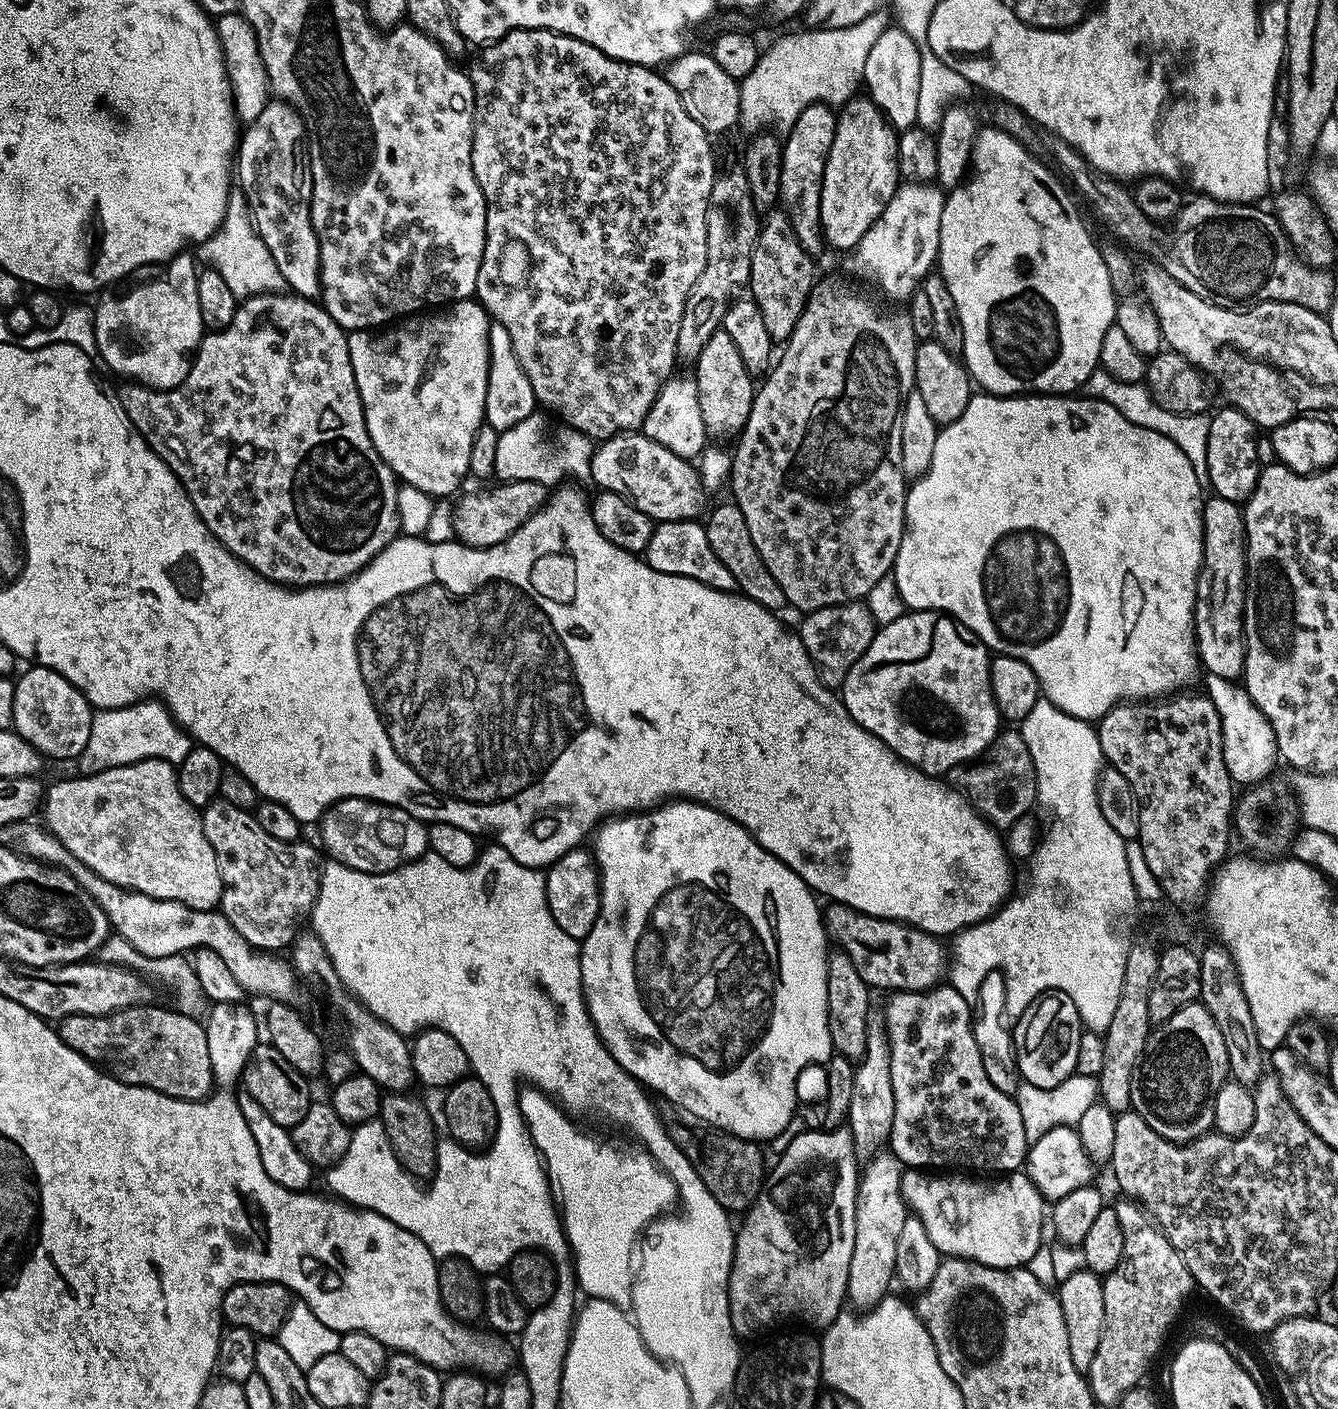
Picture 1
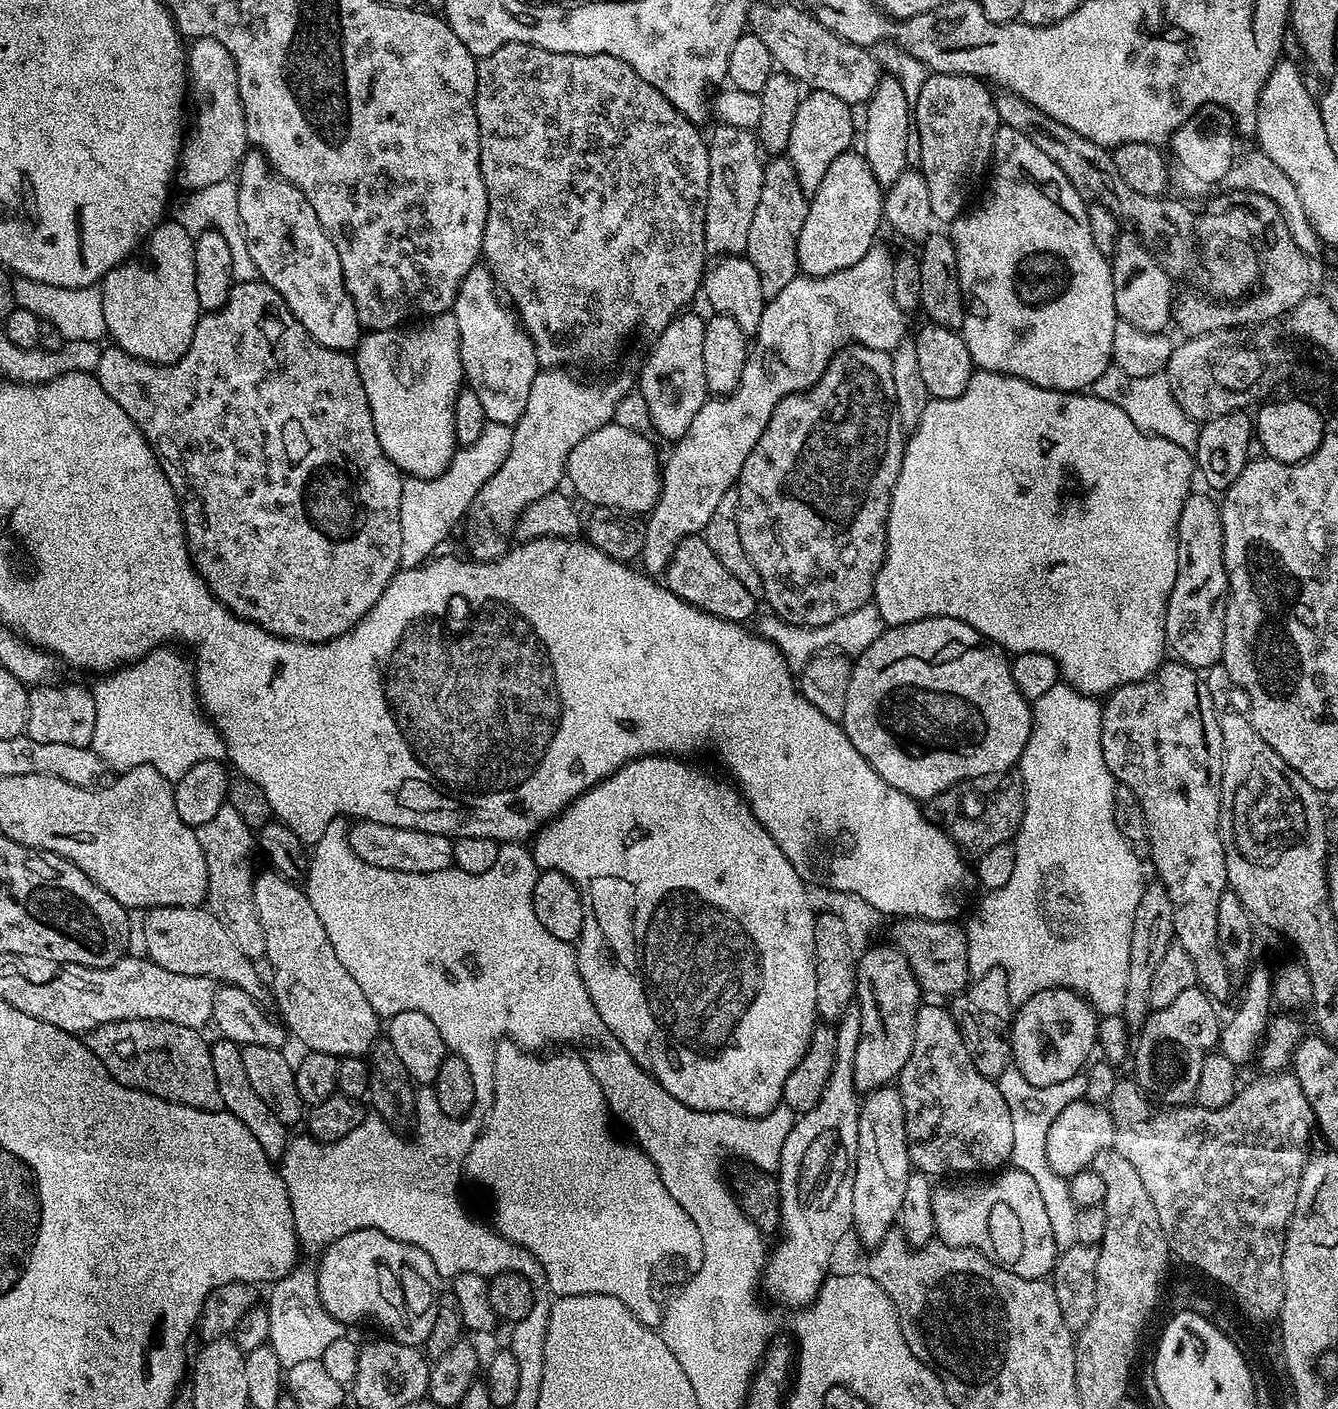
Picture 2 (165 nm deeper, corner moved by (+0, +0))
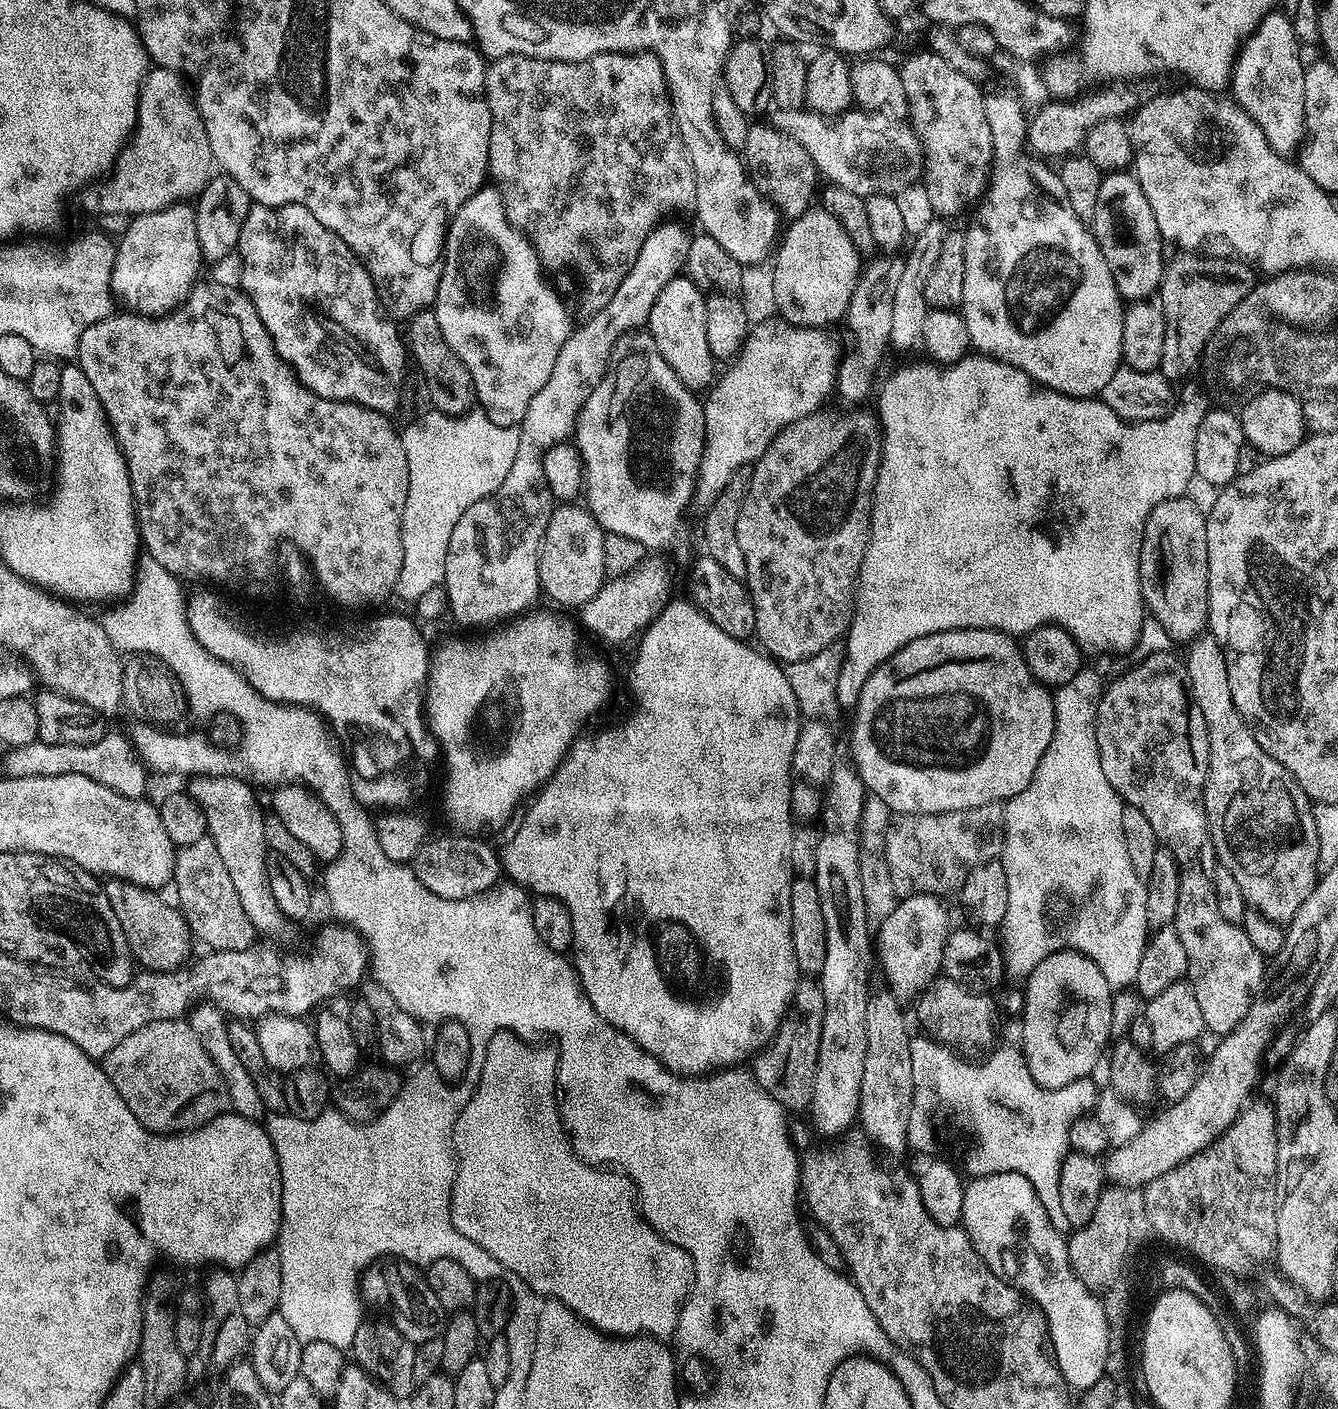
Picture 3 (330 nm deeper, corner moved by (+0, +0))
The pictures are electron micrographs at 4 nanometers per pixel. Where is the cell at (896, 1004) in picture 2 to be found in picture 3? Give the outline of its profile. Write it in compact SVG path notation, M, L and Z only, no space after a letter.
M905 895L875 929L874 956L878 964L880 960L887 991L897 998L919 997L941 975L942 950L950 931L942 901L939 895Z

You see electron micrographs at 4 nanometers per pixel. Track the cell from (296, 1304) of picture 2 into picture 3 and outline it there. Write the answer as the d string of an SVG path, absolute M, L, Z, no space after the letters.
M427 1071L421 1076L412 1076L409 1080L407 1077L403 1081L399 1094L394 1098L394 1102L390 1102L388 1109L380 1113L380 1117L370 1124L359 1124L347 1120L343 1114L336 1110L324 1112L321 1116L314 1117L313 1120L303 1120L300 1116L292 1116L293 1114L272 1114L267 1117L266 1131L276 1151L278 1166L280 1167L282 1214L280 1215L278 1251L282 1262L282 1294L280 1295L278 1314L282 1318L286 1318L286 1322L290 1322L290 1330L294 1330L296 1337L304 1344L330 1342L330 1346L338 1346L341 1350L351 1349L354 1334L358 1334L358 1326L362 1323L362 1316L360 1316L362 1297L358 1281L362 1275L362 1270L381 1258L395 1258L417 1266L427 1266L439 1259L453 1259L476 1282L504 1280L512 1292L516 1288L525 1288L526 1286L526 1282L522 1282L522 1278L518 1278L518 1274L507 1272L502 1266L502 1262L498 1262L498 1258L490 1258L490 1254L486 1254L486 1250L482 1250L482 1246L478 1246L478 1242L470 1242L470 1238L458 1234L458 1230L452 1224L450 1206L452 1205L452 1183L456 1177L456 1161L452 1143L454 1107L452 1108L452 1100L448 1097L449 1081L443 1080L442 1077L436 1075L435 1071Z

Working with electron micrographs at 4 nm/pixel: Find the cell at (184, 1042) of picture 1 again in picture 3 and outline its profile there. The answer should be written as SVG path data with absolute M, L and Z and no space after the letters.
M184 1018L155 1020L146 1026L138 1026L138 1030L126 1034L126 1038L122 1038L122 1042L114 1046L114 1050L103 1056L102 1067L106 1078L110 1078L114 1090L118 1090L122 1102L130 1106L130 1114L134 1114L134 1118L138 1118L138 1122L152 1132L161 1134L190 1132L210 1123L214 1118L225 1115L232 1107L226 1082L218 1066L214 1066L198 1034L190 1030L188 1021Z

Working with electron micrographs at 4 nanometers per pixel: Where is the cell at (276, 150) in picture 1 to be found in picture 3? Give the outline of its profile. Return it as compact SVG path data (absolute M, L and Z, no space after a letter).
M286 202L281 208L271 208L265 204L253 203L252 208L246 214L246 222L242 226L242 234L238 238L235 251L238 253L240 261L244 264L240 288L248 295L250 302L254 302L254 310L258 310L258 318L262 318L266 330L272 335L276 352L279 353L287 364L295 369L300 379L312 391L327 400L351 400L353 403L372 408L375 412L392 414L392 411L400 404L400 391L404 388L406 340L402 332L400 336L399 330L396 329L399 327L391 319L385 318L382 315L380 299L376 296L374 282L370 278L370 274L364 269L364 263L350 250L350 246L346 246L346 242L342 242L342 238L334 235L329 228L322 226L322 222L318 222L318 218L314 218L314 214L310 214L310 210L306 210L306 206L295 202Z

